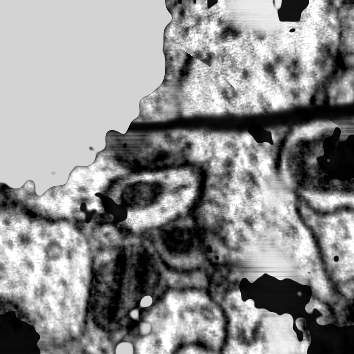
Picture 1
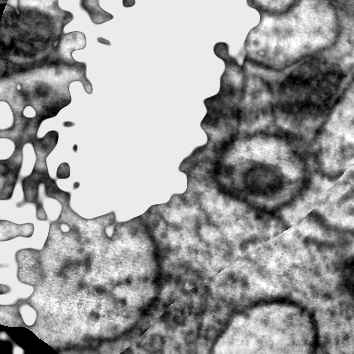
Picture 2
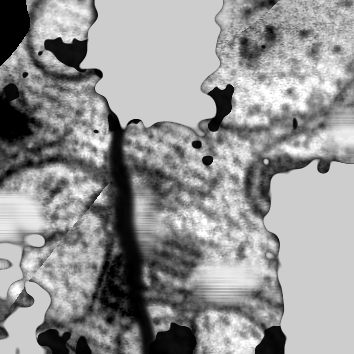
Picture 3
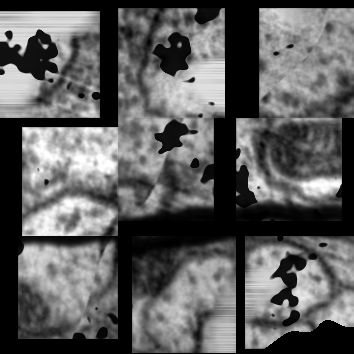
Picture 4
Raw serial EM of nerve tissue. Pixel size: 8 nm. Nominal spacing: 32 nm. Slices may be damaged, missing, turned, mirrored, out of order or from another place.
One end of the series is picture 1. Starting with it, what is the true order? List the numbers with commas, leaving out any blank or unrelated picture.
1, 4, 3, 2

